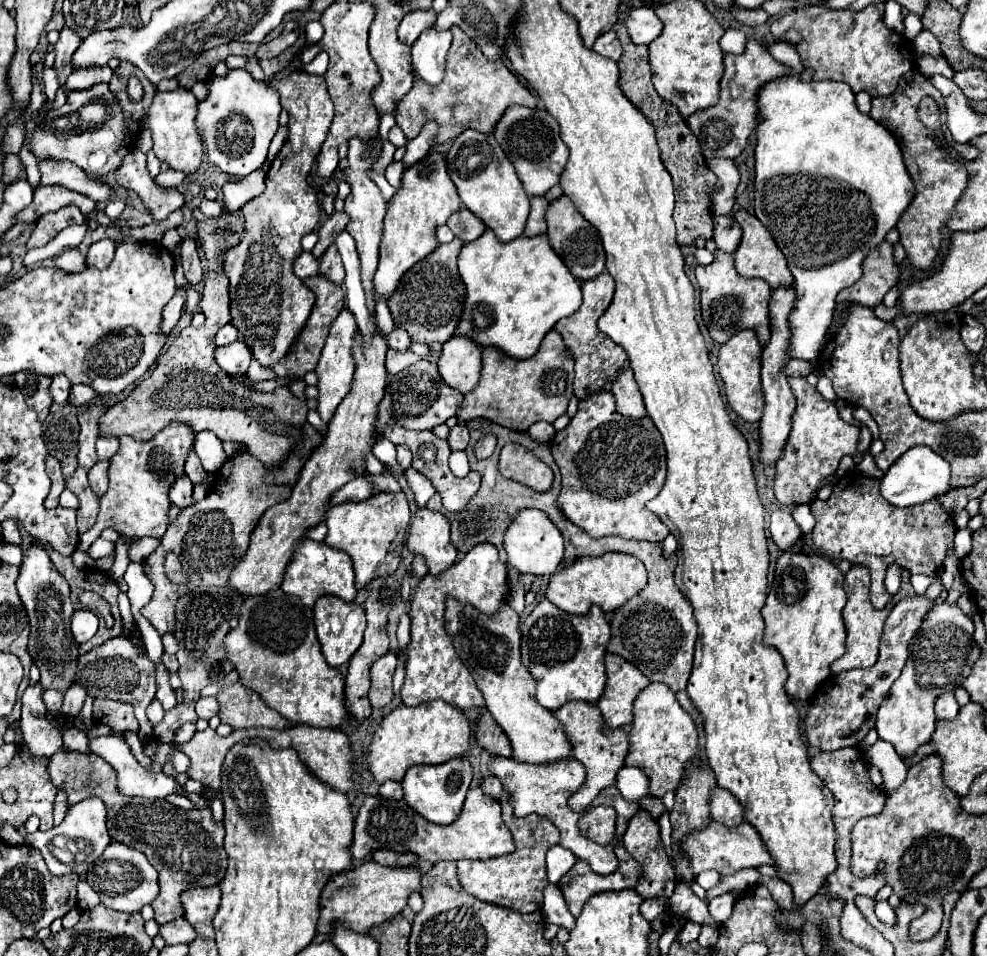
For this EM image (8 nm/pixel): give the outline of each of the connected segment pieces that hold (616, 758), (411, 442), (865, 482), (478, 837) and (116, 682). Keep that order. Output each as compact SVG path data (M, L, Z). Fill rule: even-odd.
M567 702L565 706L561 706L555 712L557 720L565 726L565 732L573 744L573 756L585 766L587 770L587 778L583 782L583 786L569 798L569 806L575 812L583 812L593 798L607 786L613 786L617 780L617 772L619 768L625 764L625 756L629 750L629 738L621 728L607 728L601 710L595 704L587 704L587 702Z
M385 426L383 434L385 434L385 438L389 438L393 444L405 444L405 446L413 452L413 468L415 468L419 474L423 474L425 478L431 480L433 488L441 494L443 506L445 506L447 510L451 510L451 512L461 510L461 508L469 502L469 498L479 490L481 478L479 478L477 472L471 472L471 474L465 476L465 478L457 478L457 476L451 474L451 470L449 470L449 454L451 454L451 450L449 450L447 440L441 440L439 436L435 436L435 434L429 432L429 430L417 432L417 430L407 430L407 428L403 428L403 426Z
M859 472L839 478L829 500L815 500L811 504L811 512L817 520L811 534L815 548L831 558L867 566L871 572L871 602L877 608L885 608L885 604L892 599L891 594L885 594L883 586L885 570L891 562L901 564L909 570L909 574L937 574L947 558L957 530L953 516L941 506L939 500L913 508L891 506L881 496L879 480L867 478Z
M481 786L469 788L467 800L463 804L461 816L449 826L435 826L425 818L419 818L403 800L389 802L381 800L381 796L365 798L357 818L355 818L355 832L353 844L349 852L355 860L363 860L371 854L371 850L379 850L379 846L387 846L387 850L399 852L413 852L421 860L437 864L441 860L487 860L491 856L503 856L515 850L515 840L509 828L501 820L501 804L485 794ZM391 826L391 836L389 836Z
M121 634L117 638L107 640L101 646L95 646L91 652L79 656L79 666L77 666L77 682L89 692L93 698L111 698L119 702L127 702L135 708L135 716L139 720L139 738L141 742L153 740L153 726L149 724L145 716L145 708L151 704L155 698L155 662L149 660L147 652L143 652L129 636Z

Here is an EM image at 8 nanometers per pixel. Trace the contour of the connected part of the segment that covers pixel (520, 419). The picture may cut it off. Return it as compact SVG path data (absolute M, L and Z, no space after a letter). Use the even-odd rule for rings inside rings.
M557 330L547 332L537 354L525 360L511 358L499 348L487 346L483 348L483 372L479 386L465 394L457 418L489 418L491 422L505 424L513 430L527 430L539 420L553 422L567 412L567 404L573 398L573 364L573 354L563 344L563 338Z

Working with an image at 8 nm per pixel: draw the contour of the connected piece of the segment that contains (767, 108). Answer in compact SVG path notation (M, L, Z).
M775 42L769 52L791 68L789 78L777 78L759 92L759 126L755 148L755 216L773 234L795 276L797 302L789 316L791 356L817 360L825 334L833 322L837 294L853 286L863 274L863 260L875 250L887 232L897 226L901 214L915 198L915 184L903 164L895 136L859 112L853 90L843 82L801 82L801 56L793 44Z

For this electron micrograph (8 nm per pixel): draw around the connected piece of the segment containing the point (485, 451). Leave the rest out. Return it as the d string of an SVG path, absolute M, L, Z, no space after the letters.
M485 436L481 442L477 442L477 446L474 448L475 456L480 460L491 456L494 450L495 436Z

